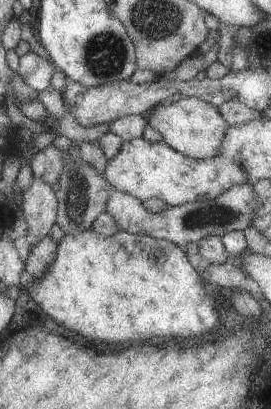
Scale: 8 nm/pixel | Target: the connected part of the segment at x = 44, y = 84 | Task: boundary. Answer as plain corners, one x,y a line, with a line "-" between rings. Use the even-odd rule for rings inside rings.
32,50
19,57
19,66
19,75
37,92
44,91
44,89
50,87
50,79
52,79
52,75
57,69
46,57
42,57

